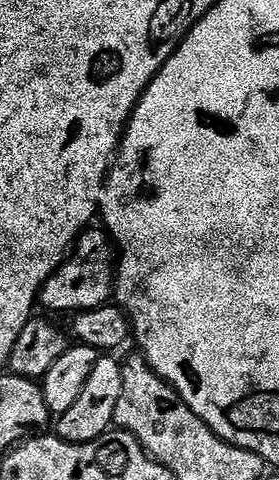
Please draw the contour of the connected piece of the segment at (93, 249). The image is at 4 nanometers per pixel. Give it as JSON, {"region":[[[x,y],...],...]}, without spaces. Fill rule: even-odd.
{"region":[[[90,226],[77,238],[65,261],[41,288],[40,307],[49,312],[86,312],[110,303],[115,296],[115,245],[101,226]]]}

